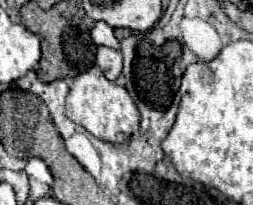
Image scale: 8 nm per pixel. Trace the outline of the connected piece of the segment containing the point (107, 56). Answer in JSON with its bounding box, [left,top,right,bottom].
[97,47,123,81]

